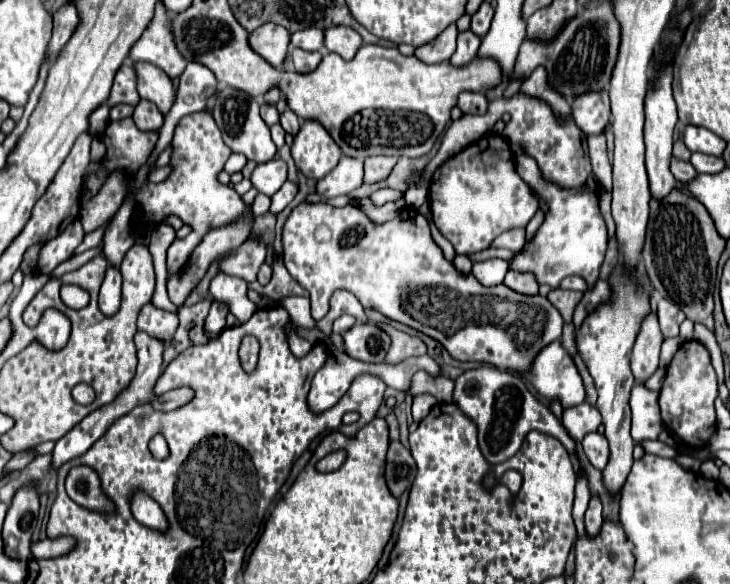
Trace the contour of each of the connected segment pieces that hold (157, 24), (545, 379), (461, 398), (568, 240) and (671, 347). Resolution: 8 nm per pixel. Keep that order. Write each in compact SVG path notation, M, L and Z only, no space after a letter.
M162 2L156 4L154 20L150 22L142 38L130 50L130 60L132 62L152 62L154 66L162 68L172 80L176 80L184 72L186 60L176 50L176 44L170 36L168 14L162 8Z
M560 340L548 344L536 356L534 368L522 374L522 378L530 380L538 394L548 402L558 400L562 404L562 410L584 402L582 378L574 366L572 356L564 350Z
M480 366L474 370L462 372L458 376L458 380L454 380L454 384L456 386L454 386L452 400L476 424L480 450L492 466L512 458L518 452L518 448L522 446L522 440L526 438L526 434L530 430L546 432L546 434L558 438L568 448L568 452L572 452L572 454L576 452L576 444L568 436L566 428L560 424L560 420L556 420L556 416L546 406L542 406L534 398L534 394L530 394L530 390L526 388L526 382L520 376L502 372L498 368Z
M524 154L516 156L514 164L518 176L548 202L550 210L544 218L544 224L536 232L534 240L526 244L520 252L516 252L510 268L518 272L532 272L538 284L548 284L552 288L558 288L562 278L572 274L582 276L588 284L588 290L594 288L600 274L600 266L604 262L604 252L608 242L608 232L598 208L596 194L578 194L576 190L562 190L556 184L542 182L538 164L534 164L534 160L530 160Z
M666 338L664 340L664 344L662 344L662 358L660 358L660 376L666 372L666 364L670 362L670 358L676 354L676 350L680 348L680 344L682 344L682 340L680 338Z

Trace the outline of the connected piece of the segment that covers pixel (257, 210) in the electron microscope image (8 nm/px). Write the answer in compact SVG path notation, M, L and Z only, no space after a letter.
M258 194L256 200L254 200L254 204L252 204L254 216L260 216L260 214L268 212L268 208L270 208L270 198L266 194Z

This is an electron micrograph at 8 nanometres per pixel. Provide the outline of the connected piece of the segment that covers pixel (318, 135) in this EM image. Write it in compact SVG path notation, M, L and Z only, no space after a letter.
M306 120L300 124L290 150L298 170L316 180L324 178L342 156L338 144L318 120Z

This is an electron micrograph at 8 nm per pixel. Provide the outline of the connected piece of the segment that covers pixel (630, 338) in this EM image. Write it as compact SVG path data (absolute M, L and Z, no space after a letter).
M642 268L642 272L638 272L636 280L632 280L630 284L622 284L622 272L616 270L616 274L610 276L610 284L614 286L614 300L610 304L602 304L602 308L598 312L592 312L586 318L586 324L582 324L582 328L578 330L578 352L582 356L582 360L586 362L594 384L598 388L598 402L596 408L602 414L602 422L604 422L604 436L610 444L610 460L606 464L606 468L602 470L602 480L606 490L616 496L620 492L620 488L626 482L626 476L630 472L632 466L632 448L634 448L634 440L630 436L630 406L628 406L628 398L630 398L630 390L634 386L634 376L630 372L630 348L634 346L634 336L638 334L642 316L646 316L646 312L650 312L650 296L654 294L654 288Z

